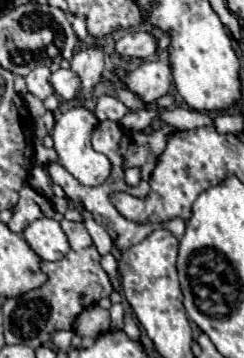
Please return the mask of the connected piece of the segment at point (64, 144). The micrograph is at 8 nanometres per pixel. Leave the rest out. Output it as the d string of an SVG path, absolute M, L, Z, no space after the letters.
M76 106L76 108L66 110L52 130L54 150L58 154L56 162L62 168L66 168L84 186L100 186L110 174L110 160L104 154L98 154L90 144L90 136L92 136L92 130L96 128L96 124L98 124L98 120L90 110Z

